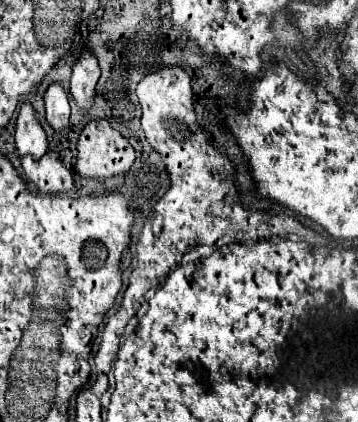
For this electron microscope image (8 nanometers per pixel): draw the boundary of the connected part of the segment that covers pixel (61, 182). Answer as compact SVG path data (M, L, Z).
M47 150L45 158L41 160L33 160L33 156L23 156L21 166L27 180L31 180L43 194L57 194L73 188L73 174L59 160L57 152Z

